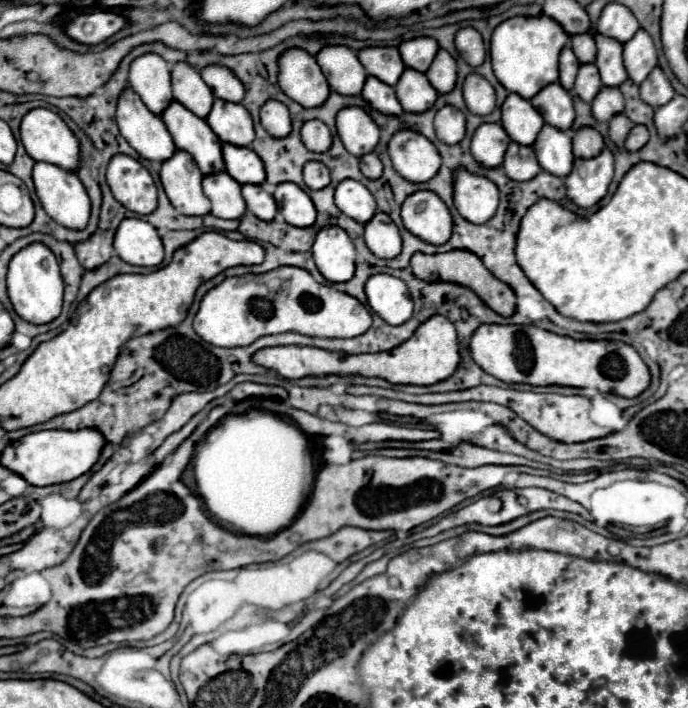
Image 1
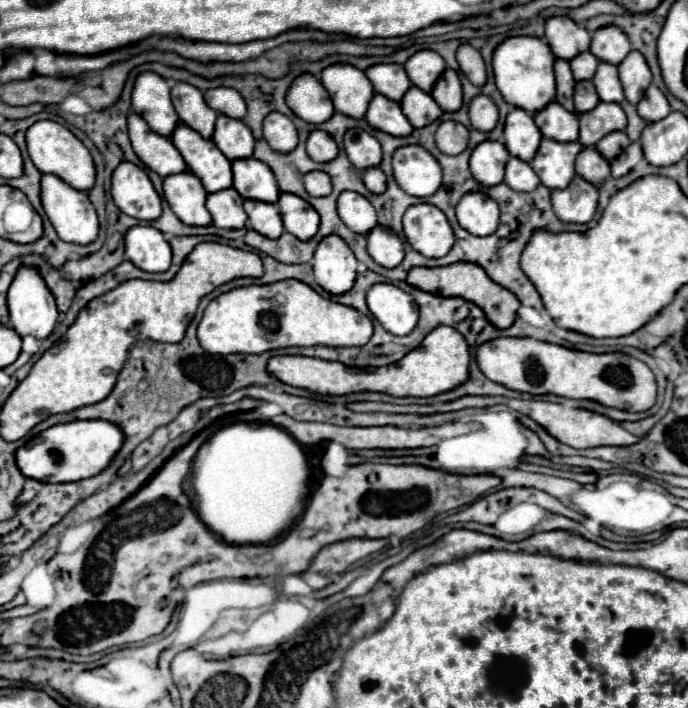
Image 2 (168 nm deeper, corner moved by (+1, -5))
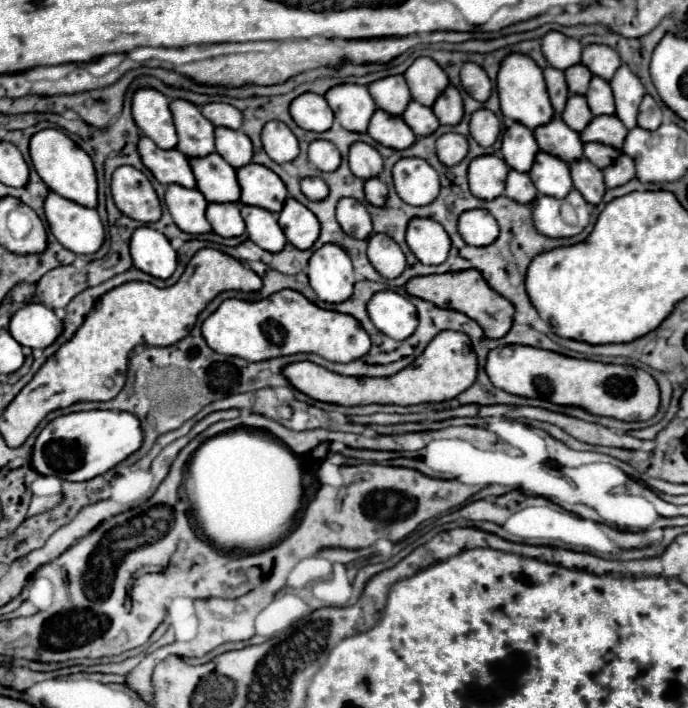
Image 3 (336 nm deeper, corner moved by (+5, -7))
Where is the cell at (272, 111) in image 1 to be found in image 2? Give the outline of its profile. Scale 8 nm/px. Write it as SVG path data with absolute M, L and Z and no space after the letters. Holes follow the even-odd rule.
M271 112L265 118L265 122L263 122L263 138L267 140L271 150L275 150L279 154L287 154L299 142L293 122L281 112Z

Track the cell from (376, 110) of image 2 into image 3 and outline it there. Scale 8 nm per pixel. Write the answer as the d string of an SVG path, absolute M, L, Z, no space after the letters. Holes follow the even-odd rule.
M377 108L377 112L373 114L373 120L369 122L369 130L367 132L379 144L385 144L385 146L397 148L397 150L409 148L409 144L413 144L413 140L417 140L417 136L403 122L401 116L387 114L381 108Z

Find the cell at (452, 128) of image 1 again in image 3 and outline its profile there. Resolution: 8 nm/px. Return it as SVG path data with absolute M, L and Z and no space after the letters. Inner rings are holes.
M447 132L437 138L437 156L443 164L449 164L449 166L459 164L465 158L467 150L469 150L467 140L461 134Z

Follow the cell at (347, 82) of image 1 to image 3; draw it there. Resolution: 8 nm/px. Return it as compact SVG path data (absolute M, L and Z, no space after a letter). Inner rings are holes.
M339 84L327 90L325 100L329 102L335 118L341 122L345 130L367 132L369 118L375 112L373 98L369 96L367 86L359 84Z

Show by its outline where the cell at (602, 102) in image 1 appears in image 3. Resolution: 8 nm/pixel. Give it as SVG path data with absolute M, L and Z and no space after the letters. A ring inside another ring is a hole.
M595 116L587 128L579 134L581 142L601 142L601 144L613 144L613 148L621 148L623 140L627 136L625 124L615 116Z

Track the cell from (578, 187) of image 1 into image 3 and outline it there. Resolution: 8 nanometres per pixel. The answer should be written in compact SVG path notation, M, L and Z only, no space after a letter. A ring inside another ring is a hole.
M575 188L563 200L539 196L537 208L533 208L533 222L545 236L567 238L579 234L589 224L591 208L593 206Z

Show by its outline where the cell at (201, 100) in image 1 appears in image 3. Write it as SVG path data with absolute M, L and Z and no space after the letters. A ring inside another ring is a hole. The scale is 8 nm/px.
M177 98L177 100L171 100L169 108L179 136L177 150L185 152L187 158L211 154L215 150L213 148L215 126L201 114L199 106Z

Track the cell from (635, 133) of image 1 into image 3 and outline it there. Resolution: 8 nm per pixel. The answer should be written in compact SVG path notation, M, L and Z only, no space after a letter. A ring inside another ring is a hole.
M621 154L609 168L603 170L603 174L605 174L605 186L607 188L615 188L615 186L627 184L631 178L635 178L633 158Z

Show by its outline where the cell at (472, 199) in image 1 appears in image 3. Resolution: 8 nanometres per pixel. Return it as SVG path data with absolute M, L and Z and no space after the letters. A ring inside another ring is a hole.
M473 208L459 216L459 234L471 246L485 246L499 236L499 226L489 212L483 208Z

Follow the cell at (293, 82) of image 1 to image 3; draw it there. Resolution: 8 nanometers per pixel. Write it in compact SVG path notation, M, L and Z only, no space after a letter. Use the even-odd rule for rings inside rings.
M305 92L305 94L297 96L291 102L289 112L291 112L295 124L301 126L303 130L325 132L333 124L333 110L329 108L327 100L321 94Z

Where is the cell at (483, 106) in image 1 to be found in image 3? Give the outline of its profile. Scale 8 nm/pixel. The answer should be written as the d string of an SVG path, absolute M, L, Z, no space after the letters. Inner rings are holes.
M481 108L481 110L475 110L471 114L471 122L469 122L469 128L471 128L471 136L481 144L481 146L491 146L497 136L499 136L499 130L501 130L501 124L497 120L497 116L487 110L487 108Z

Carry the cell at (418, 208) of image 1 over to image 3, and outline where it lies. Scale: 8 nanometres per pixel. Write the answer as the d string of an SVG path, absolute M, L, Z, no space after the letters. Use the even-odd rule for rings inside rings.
M413 218L407 226L407 246L421 264L441 264L449 254L451 240L433 218Z

